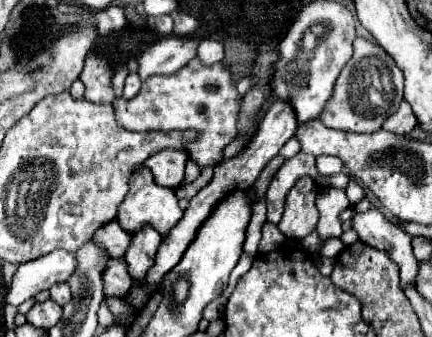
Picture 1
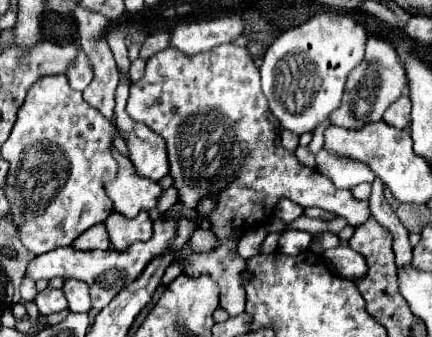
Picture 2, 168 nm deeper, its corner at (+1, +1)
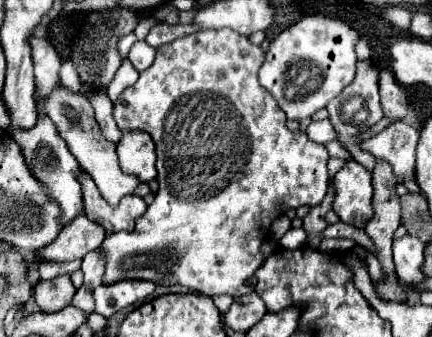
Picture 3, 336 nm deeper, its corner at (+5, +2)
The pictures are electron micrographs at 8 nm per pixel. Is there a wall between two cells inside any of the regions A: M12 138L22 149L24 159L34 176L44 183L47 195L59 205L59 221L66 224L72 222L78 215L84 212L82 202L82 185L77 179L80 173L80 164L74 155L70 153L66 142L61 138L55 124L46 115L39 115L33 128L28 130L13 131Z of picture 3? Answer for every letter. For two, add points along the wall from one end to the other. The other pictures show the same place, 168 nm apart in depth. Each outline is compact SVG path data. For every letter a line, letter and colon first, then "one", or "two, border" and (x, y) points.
A: one

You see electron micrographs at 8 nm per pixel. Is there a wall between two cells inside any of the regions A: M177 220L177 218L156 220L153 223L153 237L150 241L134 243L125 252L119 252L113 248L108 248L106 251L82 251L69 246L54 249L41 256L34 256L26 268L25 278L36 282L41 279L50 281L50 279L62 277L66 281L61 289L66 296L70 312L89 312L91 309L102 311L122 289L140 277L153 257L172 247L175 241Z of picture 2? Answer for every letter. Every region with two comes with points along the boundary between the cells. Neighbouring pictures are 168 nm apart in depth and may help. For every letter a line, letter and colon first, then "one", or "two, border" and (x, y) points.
A: two, border (65, 279), (73, 277), (80, 280), (88, 288), (92, 308)

